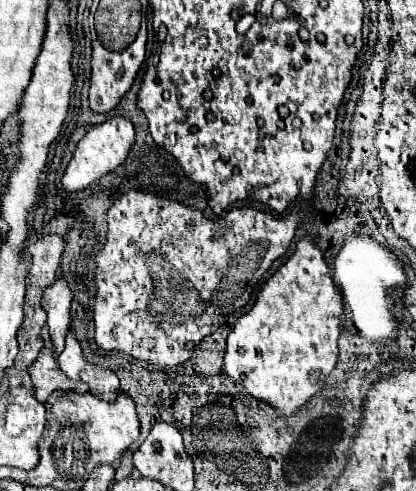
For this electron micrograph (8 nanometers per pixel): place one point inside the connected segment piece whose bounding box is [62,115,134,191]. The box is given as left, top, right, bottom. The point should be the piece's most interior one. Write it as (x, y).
(105, 146)

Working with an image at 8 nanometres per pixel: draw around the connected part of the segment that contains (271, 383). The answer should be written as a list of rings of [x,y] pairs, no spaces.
[[[302,237],[296,243],[296,251],[290,259],[268,277],[256,297],[256,303],[248,313],[238,317],[234,323],[224,353],[224,373],[234,381],[242,383],[244,389],[270,405],[274,405],[280,413],[288,415],[298,411],[312,395],[324,389],[326,375],[336,365],[338,359],[338,335],[340,335],[340,315],[342,315],[342,295],[340,287],[334,283],[330,267],[324,259],[324,253],[314,245],[312,237]]]

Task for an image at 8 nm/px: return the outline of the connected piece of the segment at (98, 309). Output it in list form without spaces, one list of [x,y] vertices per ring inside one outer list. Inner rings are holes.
[[[126,189],[110,207],[106,243],[104,243],[104,249],[96,257],[96,271],[94,273],[96,273],[96,283],[98,283],[98,295],[96,295],[96,307],[94,307],[94,341],[98,343],[98,347],[102,347],[106,351],[122,351],[126,355],[132,355],[132,357],[146,361],[150,365],[156,365],[156,367],[176,367],[176,365],[188,361],[190,355],[194,353],[196,345],[204,337],[214,333],[218,327],[222,327],[230,313],[234,313],[236,309],[240,309],[242,305],[248,303],[248,299],[254,291],[252,285],[256,285],[260,281],[260,277],[268,271],[268,267],[274,263],[276,257],[280,257],[288,251],[290,241],[294,239],[294,233],[298,229],[298,223],[300,223],[298,213],[278,215],[274,219],[272,215],[262,213],[262,211],[252,209],[252,207],[240,207],[240,209],[228,211],[220,219],[208,219],[202,211],[192,209],[188,205],[182,205],[178,201],[170,201],[170,199],[164,199],[156,193],[142,191],[142,189]],[[130,307],[140,307],[140,313],[130,313]]]

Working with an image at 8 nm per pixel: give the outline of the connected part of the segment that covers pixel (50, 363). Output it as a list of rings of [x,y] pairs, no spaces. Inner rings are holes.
[[[46,325],[42,327],[42,341],[44,341],[44,347],[42,347],[38,359],[28,367],[36,397],[44,403],[54,389],[76,389],[76,391],[86,393],[88,391],[86,383],[66,377],[66,373],[58,367],[58,363],[54,359],[54,347],[52,347]]]

